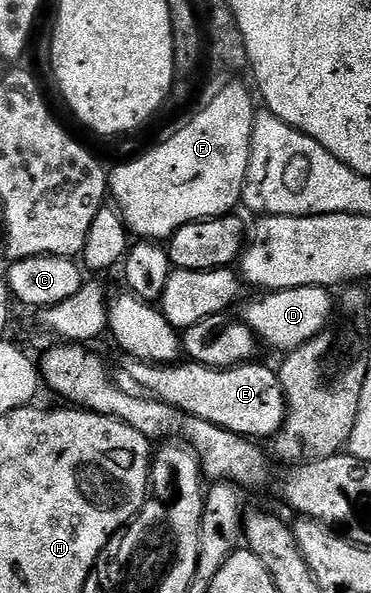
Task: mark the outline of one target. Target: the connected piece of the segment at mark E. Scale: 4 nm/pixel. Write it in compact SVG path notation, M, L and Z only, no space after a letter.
M178 361L173 365L161 363L127 362L126 375L135 383L139 392L149 398L161 399L163 403L172 405L185 415L200 417L200 421L212 421L220 429L228 429L237 435L244 435L251 441L269 440L277 435L286 418L286 399L282 395L282 386L278 380L278 372L272 366L265 367L259 361L240 363L237 367L205 367L193 361Z

